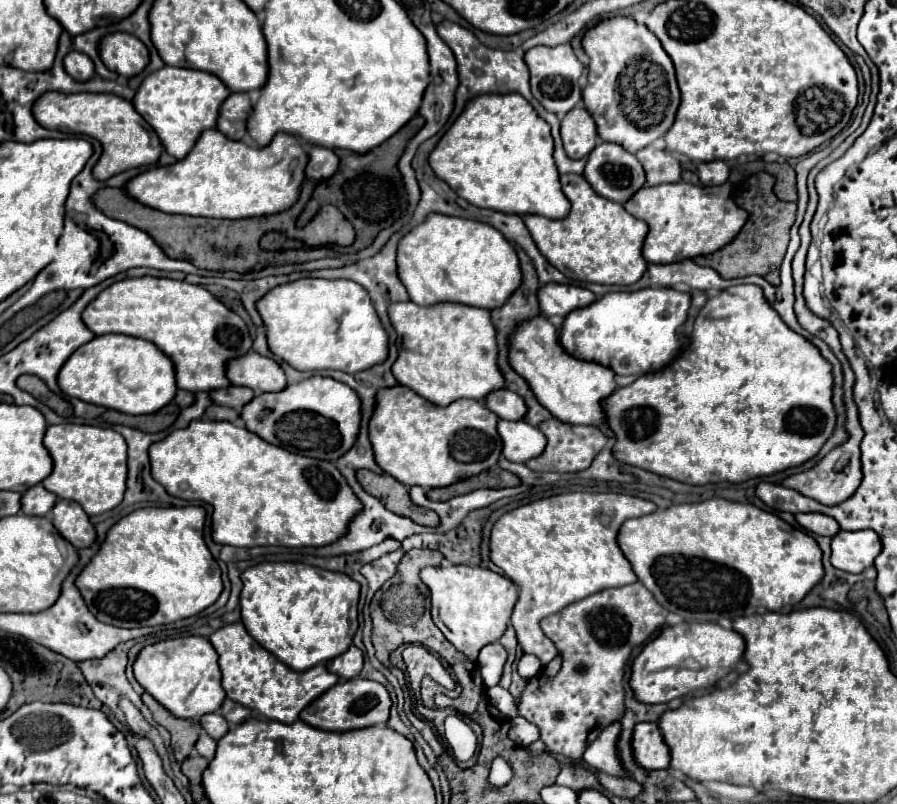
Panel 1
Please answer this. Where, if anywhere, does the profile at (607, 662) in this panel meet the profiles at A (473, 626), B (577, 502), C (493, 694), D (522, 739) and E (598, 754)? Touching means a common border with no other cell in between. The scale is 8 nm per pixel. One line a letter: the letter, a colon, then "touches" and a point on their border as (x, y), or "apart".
A: apart
B: touches (585, 597)
C: touches (516, 707)
D: touches (532, 723)
E: touches (594, 740)

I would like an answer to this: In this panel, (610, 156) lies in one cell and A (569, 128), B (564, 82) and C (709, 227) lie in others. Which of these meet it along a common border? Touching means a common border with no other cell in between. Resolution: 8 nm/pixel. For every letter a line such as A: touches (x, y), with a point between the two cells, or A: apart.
A: touches (591, 150)
B: apart
C: touches (634, 193)

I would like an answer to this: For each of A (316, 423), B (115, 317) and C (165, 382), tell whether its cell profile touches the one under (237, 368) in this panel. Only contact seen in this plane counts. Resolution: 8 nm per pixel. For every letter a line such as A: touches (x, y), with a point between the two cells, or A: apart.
A: touches (272, 391)
B: touches (230, 361)
C: apart

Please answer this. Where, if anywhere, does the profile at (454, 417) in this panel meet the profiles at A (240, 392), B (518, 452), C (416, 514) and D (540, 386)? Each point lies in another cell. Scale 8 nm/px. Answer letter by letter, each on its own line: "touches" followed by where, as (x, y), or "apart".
A: apart
B: touches (499, 438)
C: touches (397, 479)
D: apart

